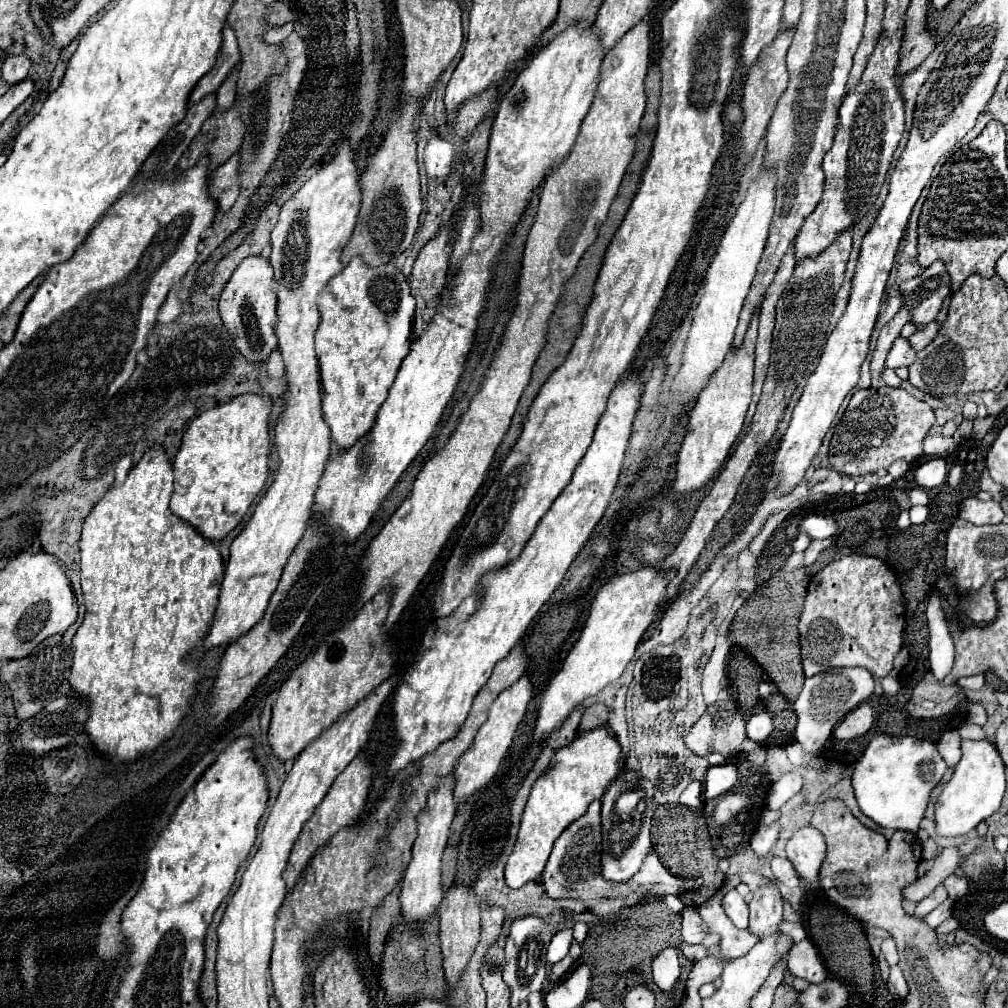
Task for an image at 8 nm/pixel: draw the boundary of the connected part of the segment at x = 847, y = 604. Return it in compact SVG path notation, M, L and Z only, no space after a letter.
M847 555L829 563L809 583L805 609L799 619L801 657L805 675L811 677L831 667L865 667L873 675L885 677L893 669L893 659L903 645L903 625L905 625L903 613L905 607L897 577L881 559L865 555Z

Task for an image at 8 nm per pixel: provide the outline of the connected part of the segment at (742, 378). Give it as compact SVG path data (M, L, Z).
M759 307L753 313L749 323L745 341L739 349L729 349L721 367L713 373L707 387L701 391L695 409L691 411L687 435L683 439L683 447L677 463L677 479L675 491L685 495L701 489L709 479L713 479L715 471L725 463L731 445L743 429L745 413L751 403L751 385L753 385L753 361L755 361L755 341L757 341L757 323L759 323Z

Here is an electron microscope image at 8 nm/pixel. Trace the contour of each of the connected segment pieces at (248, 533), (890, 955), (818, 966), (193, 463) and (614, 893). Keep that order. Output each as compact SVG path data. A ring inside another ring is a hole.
M341 141L337 145L337 151L333 155L333 161L329 161L325 167L321 167L283 207L279 213L279 223L275 225L271 233L271 267L275 269L275 283L277 283L277 325L275 335L279 339L279 351L285 361L285 377L287 377L287 391L283 395L285 399L285 411L279 415L275 423L275 447L279 455L279 469L275 471L275 481L267 489L267 493L257 503L253 517L247 521L245 529L233 539L231 543L231 555L225 567L225 577L221 583L219 593L219 605L215 611L215 619L211 625L211 631L205 639L205 649L231 643L239 635L247 633L249 627L253 627L265 613L267 603L277 589L279 577L283 573L283 567L287 565L289 555L293 553L297 541L301 539L307 519L311 515L311 507L315 501L315 491L319 487L319 479L325 473L325 465L331 455L331 435L329 427L323 421L321 413L321 383L319 383L319 365L313 349L313 337L319 327L319 295L327 287L327 283L343 271L343 265L339 261L341 251L345 243L351 239L357 213L359 213L361 193L359 193L359 173L353 163L353 153L349 147L349 141Z
M887 937L887 939L883 941L883 945L881 945L881 951L883 951L883 955L887 957L889 965L895 965L895 963L897 963L897 945L895 945L893 937Z
M809 939L793 945L793 949L789 953L789 971L809 983L819 983L819 981L827 979L825 965L823 965L815 945Z
M239 395L227 403L221 403L191 421L187 427L181 447L173 459L173 475L175 475L175 489L171 497L171 511L195 527L199 535L209 541L221 541L227 533L231 533L249 511L255 495L267 483L269 467L269 413L271 413L271 399L263 395Z
M593 801L587 807L585 815L581 815L577 821L573 821L555 841L551 857L545 865L543 875L541 875L543 885L545 885L545 893L549 897L553 897L553 899L567 897L567 899L581 899L581 901L587 901L587 899L619 899L619 897L625 899L639 885L670 884L671 889L675 891L674 893L676 890L688 886L686 879L672 875L661 863L657 867L657 853L655 851L649 851L649 855L655 855L655 857L647 855L641 869L629 881L615 883L615 881L605 879L601 873L601 821L599 821L599 817L601 817L601 801Z

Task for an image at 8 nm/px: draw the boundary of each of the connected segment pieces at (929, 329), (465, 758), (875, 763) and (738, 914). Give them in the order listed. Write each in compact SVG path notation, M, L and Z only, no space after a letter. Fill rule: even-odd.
M931 321L927 325L921 325L917 327L917 331L907 339L911 343L911 347L915 351L921 351L929 341L933 341L933 337L937 335L937 329L939 329L939 323L937 321Z
M525 673L521 679L517 679L511 687L507 687L491 705L489 709L489 717L487 721L479 727L471 747L461 755L457 767L455 767L455 777L457 777L457 785L455 785L455 799L459 803L465 803L471 795L475 795L479 789L483 789L497 773L501 759L505 757L513 735L527 711L527 705L533 697L533 685L531 685L531 675Z
M875 735L861 759L855 763L853 789L861 811L877 825L893 831L917 833L919 823L929 805L931 791L939 785L947 771L937 747L915 737Z
M733 889L729 891L723 901L721 901L727 917L733 921L735 927L739 929L747 929L749 927L749 909L747 909L747 903L743 901L743 897Z

